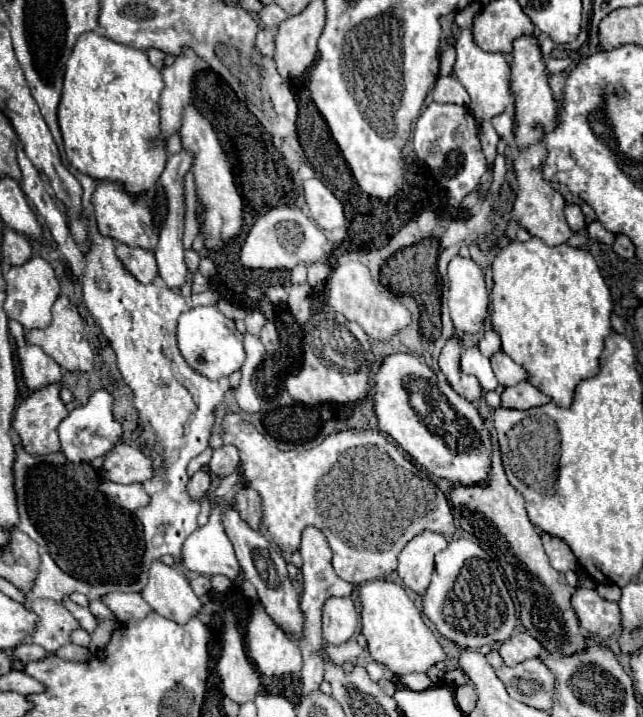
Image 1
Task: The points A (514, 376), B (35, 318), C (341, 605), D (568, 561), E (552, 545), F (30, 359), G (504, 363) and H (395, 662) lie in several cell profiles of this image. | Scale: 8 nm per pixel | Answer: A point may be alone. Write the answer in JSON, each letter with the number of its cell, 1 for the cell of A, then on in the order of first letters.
{"A":1,"B":2,"C":3,"D":4,"E":4,"F":5,"G":1,"H":6}

